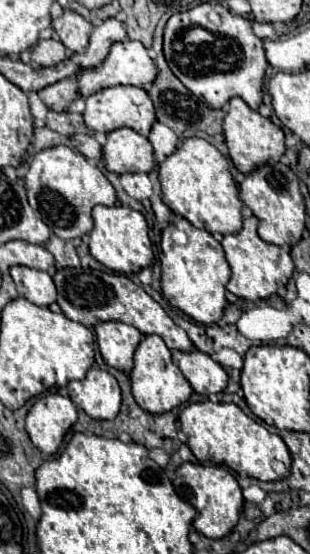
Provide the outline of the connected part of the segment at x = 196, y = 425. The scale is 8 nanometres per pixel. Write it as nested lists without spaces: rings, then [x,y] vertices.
[[[190,403],[180,413],[182,431],[188,435],[188,447],[200,463],[212,463],[230,467],[236,473],[246,473],[258,481],[278,481],[282,475],[274,471],[274,461],[282,461],[286,465],[286,475],[290,473],[290,451],[280,435],[270,433],[266,427],[250,419],[240,407],[234,403]]]

